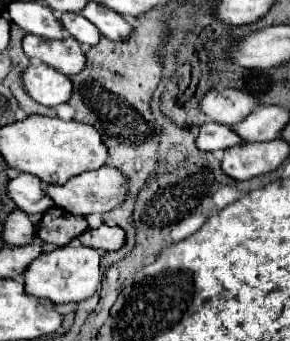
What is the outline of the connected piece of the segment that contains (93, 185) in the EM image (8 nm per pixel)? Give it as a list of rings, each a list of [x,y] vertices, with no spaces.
[[[104,165],[98,171],[86,171],[80,173],[72,179],[68,179],[68,183],[64,185],[48,185],[46,191],[50,193],[50,197],[54,197],[54,203],[74,215],[90,215],[90,213],[106,213],[112,211],[116,207],[120,207],[126,197],[128,197],[128,179],[124,173],[120,173],[120,169],[112,167],[112,165]]]

